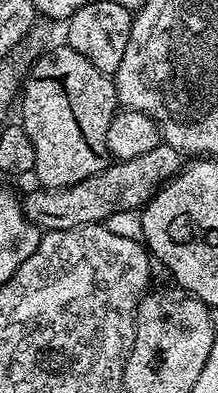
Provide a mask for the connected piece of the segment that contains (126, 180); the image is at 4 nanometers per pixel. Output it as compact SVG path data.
M162 142L151 153L139 157L110 162L104 171L87 181L79 181L64 189L36 189L24 196L25 215L42 232L75 229L92 223L104 224L105 219L121 210L140 212L153 194L165 186L178 171L182 170L182 152Z

